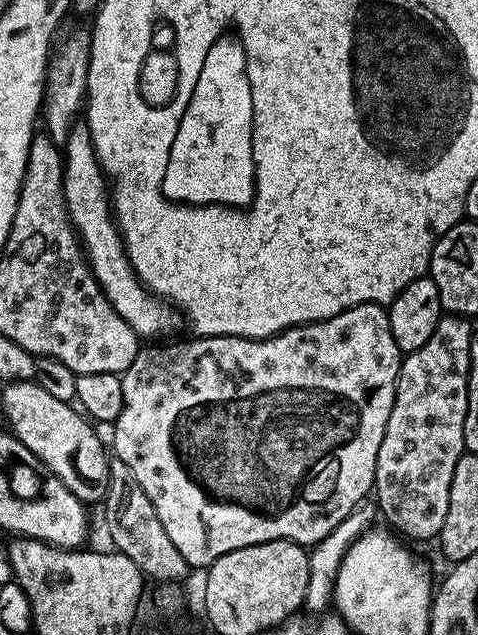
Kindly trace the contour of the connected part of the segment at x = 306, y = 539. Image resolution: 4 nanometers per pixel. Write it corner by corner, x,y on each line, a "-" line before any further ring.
356,305
326,321
294,325
275,337
264,339
208,335
194,336
192,340
157,343
154,349
138,348
131,367
121,377
123,411
111,425
111,449
116,460
131,467
131,475
139,479
139,487
147,499
151,499
155,515
159,515
159,523
163,523
163,531
167,531
171,543
179,547
179,555
183,555
191,567
208,567
231,551
268,541
294,541
296,545
306,547
319,544
323,538
331,535
331,531
335,531
335,527
339,527
339,523
343,523
343,519
347,519
347,515
351,515
351,511
358,509
368,498
365,497
368,493
370,496
374,492
379,443
383,443
383,435
387,431
387,419
397,394
397,373
401,370
403,360
402,351
391,335
386,306

